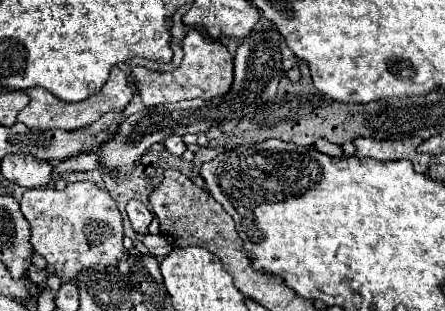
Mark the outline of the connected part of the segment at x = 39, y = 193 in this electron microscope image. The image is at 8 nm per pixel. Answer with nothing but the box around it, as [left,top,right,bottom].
[20,181,124,281]

